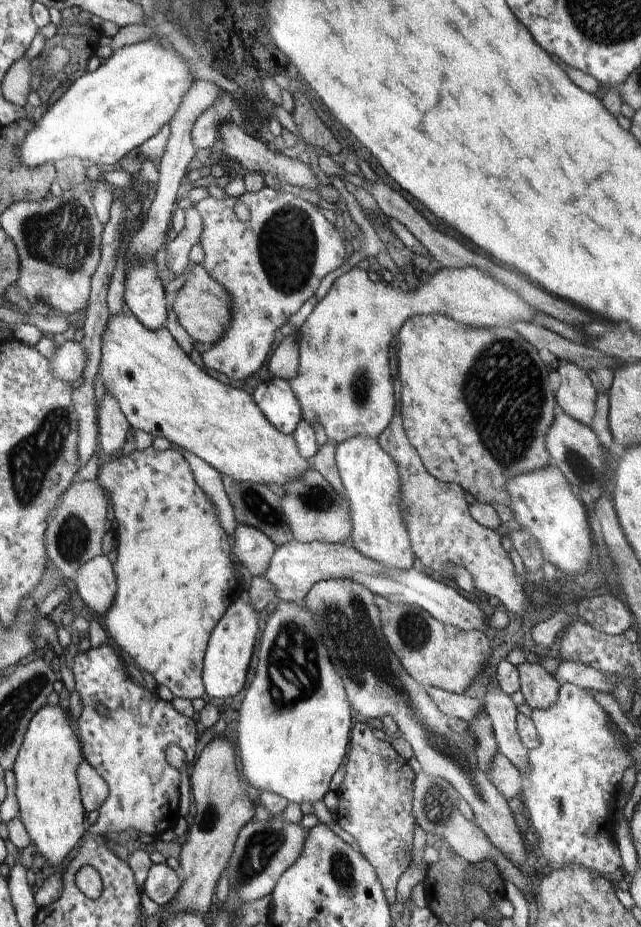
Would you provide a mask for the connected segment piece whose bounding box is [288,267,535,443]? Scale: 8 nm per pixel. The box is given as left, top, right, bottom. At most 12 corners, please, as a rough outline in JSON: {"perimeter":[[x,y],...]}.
{"perimeter":[[358,267],[299,327],[288,381],[337,443],[394,416],[388,348],[412,315],[534,310],[480,269],[405,294]]}

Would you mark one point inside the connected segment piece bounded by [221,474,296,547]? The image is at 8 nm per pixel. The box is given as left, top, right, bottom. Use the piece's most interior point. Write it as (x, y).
(259, 506)

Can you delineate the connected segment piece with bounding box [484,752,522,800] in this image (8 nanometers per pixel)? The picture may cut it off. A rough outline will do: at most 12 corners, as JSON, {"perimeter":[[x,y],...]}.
{"perimeter":[[502,753],[484,774],[505,799],[521,796],[521,772]]}

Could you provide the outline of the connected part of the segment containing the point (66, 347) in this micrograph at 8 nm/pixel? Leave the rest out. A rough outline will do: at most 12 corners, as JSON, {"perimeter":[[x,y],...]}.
{"perimeter":[[78,341],[58,346],[49,360],[53,373],[70,384],[86,366]]}

